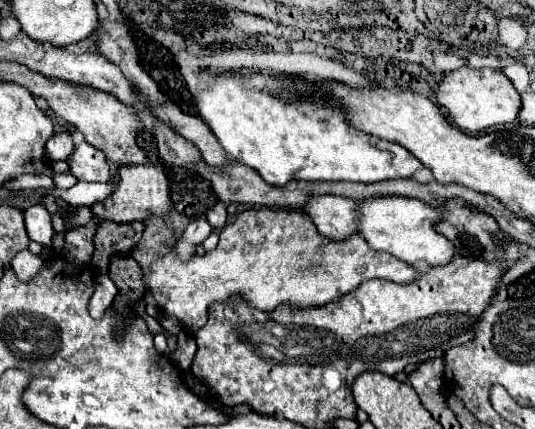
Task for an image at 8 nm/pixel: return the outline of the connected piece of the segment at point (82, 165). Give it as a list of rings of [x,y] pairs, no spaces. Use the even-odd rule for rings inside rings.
[[[82,143],[78,145],[72,155],[68,157],[70,173],[78,181],[108,181],[110,179],[110,165],[108,159],[96,147]]]

